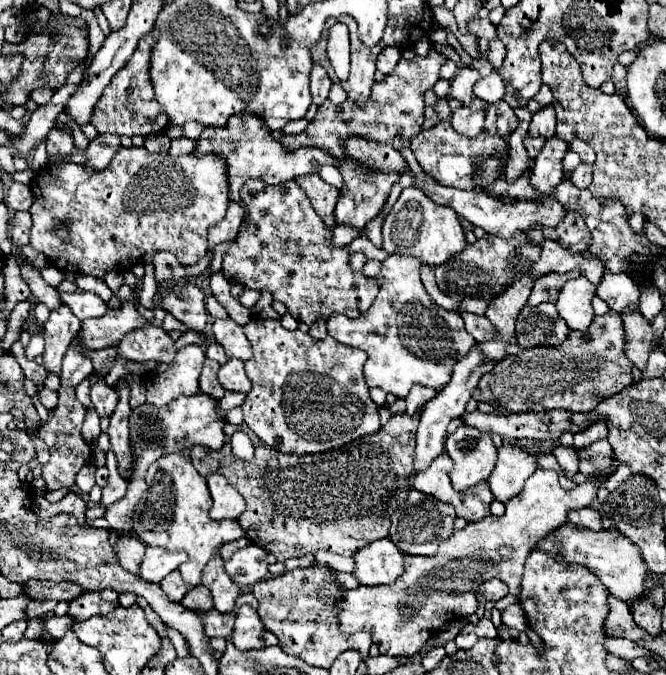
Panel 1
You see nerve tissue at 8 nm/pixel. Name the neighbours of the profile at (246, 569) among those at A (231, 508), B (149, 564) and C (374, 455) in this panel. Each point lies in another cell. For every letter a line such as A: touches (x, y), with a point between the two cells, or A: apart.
A: apart
B: apart
C: touches (259, 546)

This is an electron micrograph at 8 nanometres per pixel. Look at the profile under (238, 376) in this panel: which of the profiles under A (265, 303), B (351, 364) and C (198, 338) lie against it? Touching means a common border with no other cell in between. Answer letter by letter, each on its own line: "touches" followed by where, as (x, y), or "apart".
A: apart
B: touches (248, 378)
C: apart

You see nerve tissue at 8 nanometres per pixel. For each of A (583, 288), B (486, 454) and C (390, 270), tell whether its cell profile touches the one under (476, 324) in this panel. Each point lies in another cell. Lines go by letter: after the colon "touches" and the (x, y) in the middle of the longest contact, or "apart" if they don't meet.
A: apart
B: apart
C: touches (466, 328)

